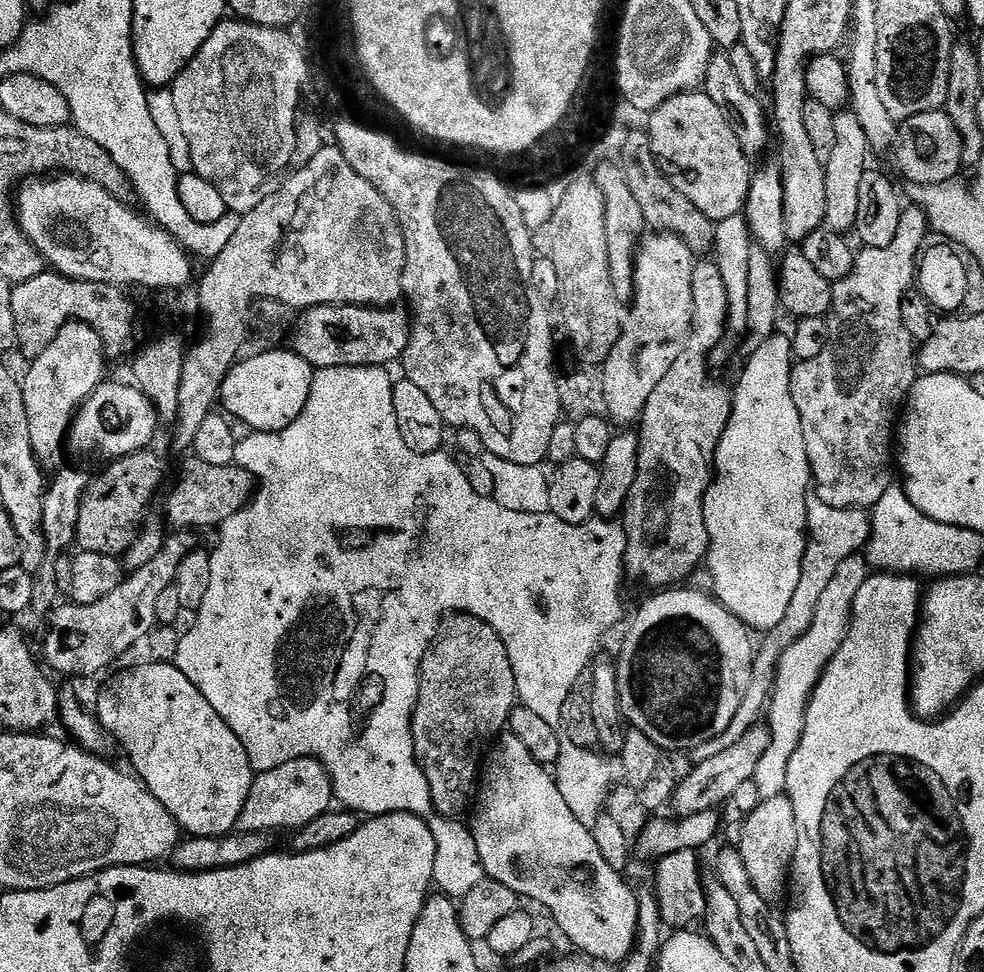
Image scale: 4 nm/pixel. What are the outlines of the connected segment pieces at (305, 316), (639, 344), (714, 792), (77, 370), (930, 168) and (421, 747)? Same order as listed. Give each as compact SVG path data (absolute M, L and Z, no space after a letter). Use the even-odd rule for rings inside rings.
M319 304L316 308L305 308L299 313L294 326L295 327L293 327L290 332L290 335L292 334L292 344L290 344L291 351L297 352L302 358L306 358L306 362L310 362L313 369L316 370L322 368L383 368L385 366L392 366L395 360L396 363L403 361L404 351L410 342L410 330L412 329L409 313L405 311L403 307L363 308L357 304Z
M668 232L648 234L639 241L634 261L634 295L630 301L632 309L629 312L627 309L623 317L620 337L614 350L610 350L605 358L602 365L604 374L599 377L605 391L606 416L613 425L632 426L639 421L646 410L646 402L650 402L650 394L654 394L654 386L658 386L658 382L670 374L670 366L674 366L678 354L682 354L692 329L692 275L696 265L694 253Z
M756 723L746 734L736 743L730 746L730 750L722 750L719 754L714 754L714 758L706 758L706 762L701 764L693 763L688 776L679 777L676 789L672 795L670 805L671 811L677 817L700 814L702 811L719 809L720 804L727 805L732 799L732 795L742 787L745 782L750 782L755 778L755 770L758 769L758 762L761 761L766 748L770 746L771 734L763 723Z
M72 320L66 326L62 326L54 342L50 342L50 346L46 346L46 350L42 350L42 354L38 354L38 358L27 365L28 373L22 376L26 417L29 418L33 454L40 462L54 459L59 454L60 447L65 447L73 416L92 397L94 390L105 383L104 359L106 353L99 334L88 324L79 324L76 320Z
M947 111L927 112L918 114L914 118L903 121L899 125L894 143L894 153L896 152L896 164L900 167L902 175L908 179L909 185L914 184L945 184L951 180L956 180L960 170L962 160L962 144L960 142L961 129L953 123Z
M452 614L440 625L440 631L436 634L436 639L428 647L427 654L420 664L420 685L418 686L418 698L416 708L412 711L412 722L410 731L414 738L414 750L416 751L416 761L420 763L420 774L426 778L430 786L428 799L435 813L440 816L460 818L463 812L467 813L473 807L474 797L478 792L478 781L482 775L482 757L485 755L485 746L491 745L508 728L508 719L512 709L517 707L518 693L516 690L516 679L514 678L514 666L510 666L510 654L502 642L500 635L486 622L482 622L477 616L467 614Z

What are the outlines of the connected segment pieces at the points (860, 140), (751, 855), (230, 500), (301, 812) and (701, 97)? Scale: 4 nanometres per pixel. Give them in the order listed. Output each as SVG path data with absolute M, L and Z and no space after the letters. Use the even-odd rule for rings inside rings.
M840 110L834 115L834 146L830 158L824 161L826 214L823 227L829 232L848 234L855 229L858 218L858 190L869 167L870 149L866 130L858 122L858 114L851 110Z
M787 794L774 798L766 798L760 801L749 816L743 817L740 828L740 841L738 847L742 856L742 862L746 864L746 874L750 876L750 882L754 890L762 896L765 902L773 906L779 905L779 900L789 895L790 892L790 873L792 870L792 859L798 846L798 826L794 818L794 806L790 802Z
M189 458L180 472L180 481L172 492L171 527L176 530L219 529L231 516L252 503L257 487L256 477L236 464L210 466L210 462Z
M313 756L298 758L294 762L286 762L286 766L278 766L274 770L266 770L259 773L252 781L252 789L246 798L246 806L242 806L242 814L238 818L236 828L242 832L284 832L295 830L314 822L324 812L333 807L334 797L332 795L332 779L324 768L321 760L315 760Z
M703 90L683 92L662 102L647 120L646 135L664 175L699 212L713 222L743 213L754 168L748 165L750 157L742 150L733 121L721 105Z

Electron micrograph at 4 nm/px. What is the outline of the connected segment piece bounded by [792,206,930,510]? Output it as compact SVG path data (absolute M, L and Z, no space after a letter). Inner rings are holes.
M908 206L900 213L898 222L898 234L894 234L894 242L890 246L881 248L861 247L855 253L852 262L852 272L846 278L835 281L832 286L832 310L828 320L828 335L831 337L830 343L818 358L813 360L799 361L792 369L792 393L794 394L794 406L798 406L798 414L802 418L802 430L804 431L804 441L808 447L808 466L811 479L814 481L814 495L822 498L826 506L835 508L862 508L870 510L886 494L888 488L893 487L892 472L894 476L894 429L898 424L898 413L903 409L908 392L918 375L918 348L914 343L912 335L902 326L902 298L913 287L918 276L918 257L925 247L930 235L928 219L921 208Z

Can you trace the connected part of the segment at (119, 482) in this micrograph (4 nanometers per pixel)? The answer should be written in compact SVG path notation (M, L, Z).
M153 450L135 452L113 459L100 477L88 485L78 514L75 547L82 552L97 552L119 557L128 551L149 515L148 507L164 480L164 460Z

